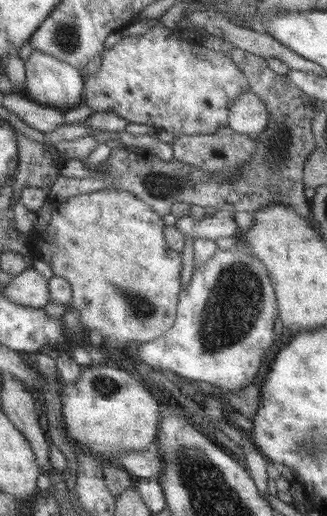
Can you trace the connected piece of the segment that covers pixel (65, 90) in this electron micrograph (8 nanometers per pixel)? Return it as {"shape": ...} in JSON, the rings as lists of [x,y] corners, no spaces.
{"shape":[[[32,51],[24,62],[25,84],[23,91],[30,101],[45,107],[55,108],[61,112],[69,110],[83,102],[84,74],[77,69],[49,55]]]}

